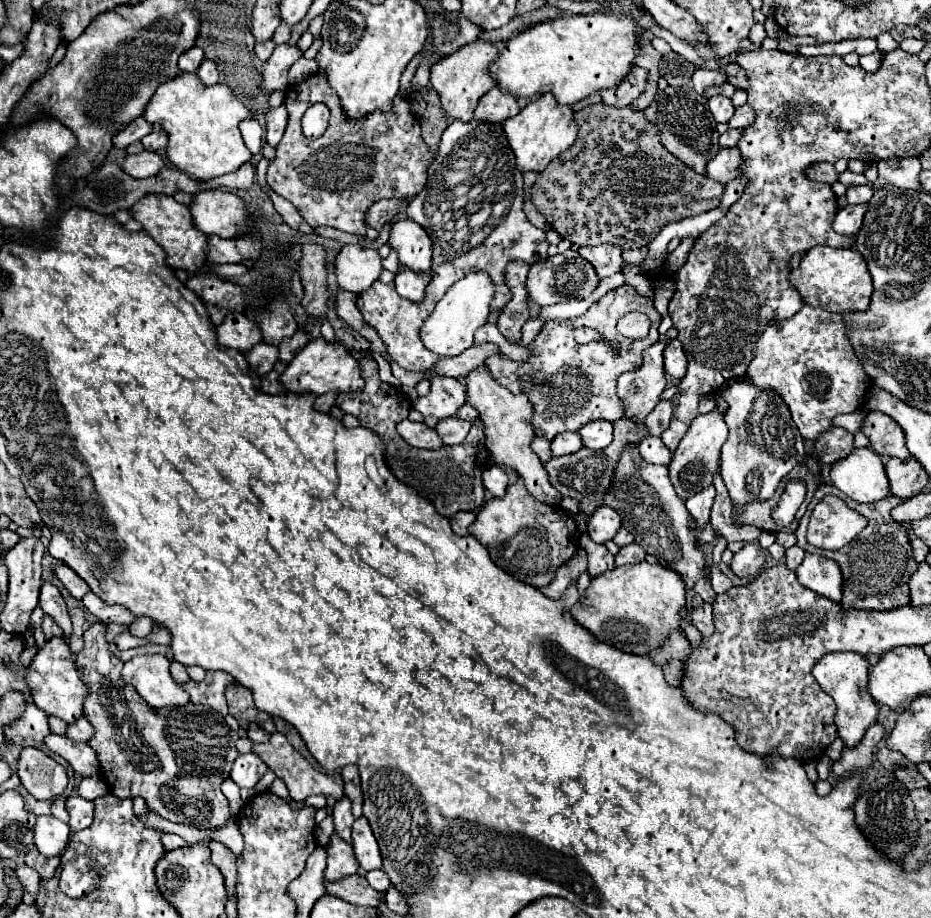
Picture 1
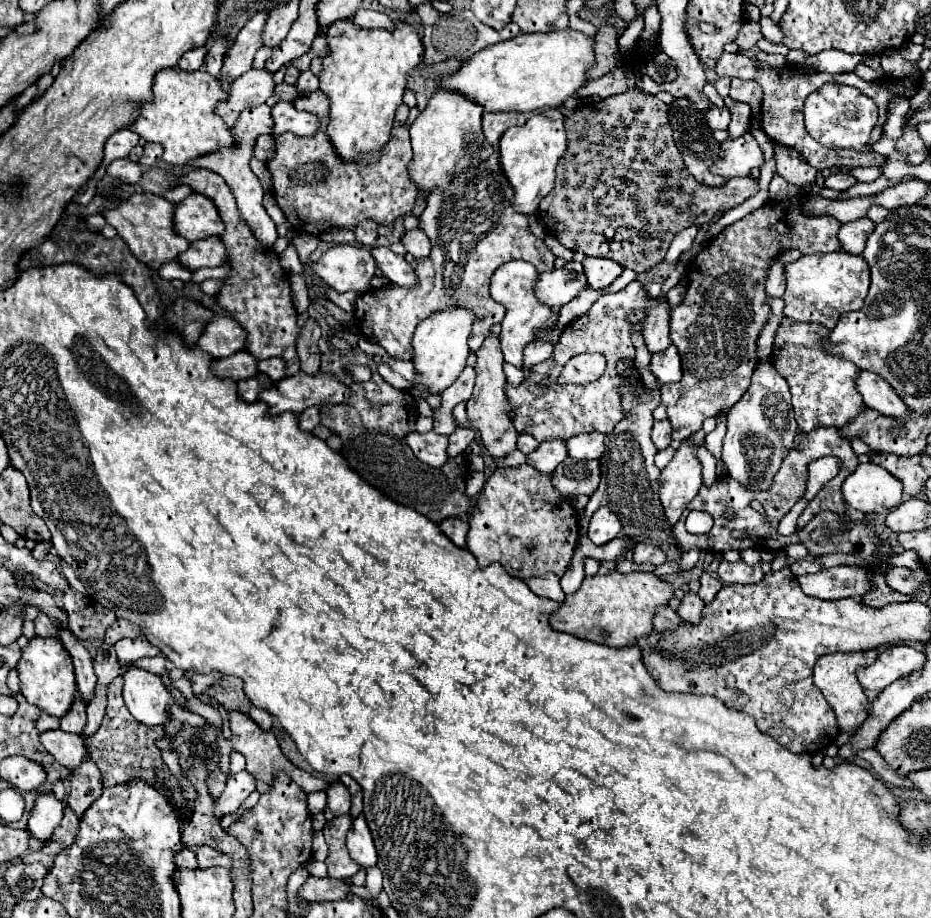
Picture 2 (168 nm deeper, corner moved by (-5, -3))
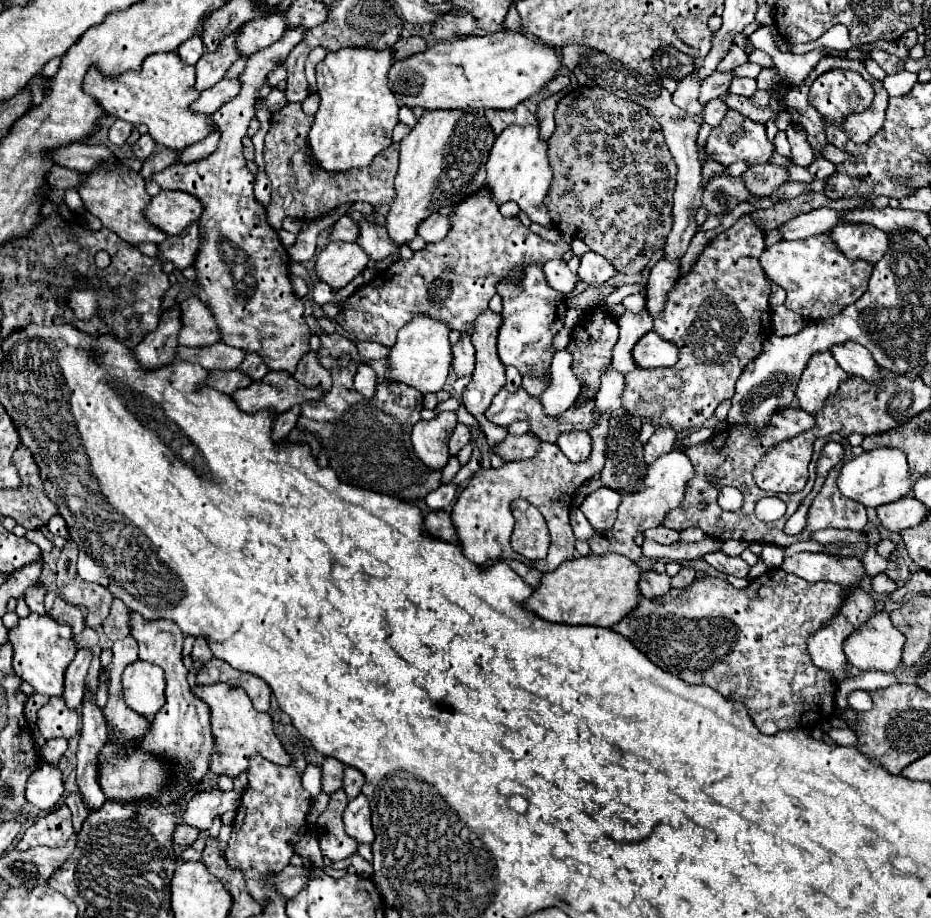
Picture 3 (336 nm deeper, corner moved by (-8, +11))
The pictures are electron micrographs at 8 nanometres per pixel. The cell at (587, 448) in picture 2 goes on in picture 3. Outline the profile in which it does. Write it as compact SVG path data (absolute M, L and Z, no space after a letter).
M569 431L557 439L557 445L571 461L585 461L593 449L593 439L587 431Z

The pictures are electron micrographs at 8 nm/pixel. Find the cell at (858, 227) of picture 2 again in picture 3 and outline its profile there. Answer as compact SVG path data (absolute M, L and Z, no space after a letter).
M839 223L831 231L831 239L849 259L867 259L877 263L887 249L887 235L863 223Z

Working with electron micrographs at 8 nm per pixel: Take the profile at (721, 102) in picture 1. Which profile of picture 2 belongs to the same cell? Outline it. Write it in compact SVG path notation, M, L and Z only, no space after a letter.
M710 107L706 111L706 123L710 129L728 129L728 123L730 123L730 111L724 107L724 109L718 109L718 107Z

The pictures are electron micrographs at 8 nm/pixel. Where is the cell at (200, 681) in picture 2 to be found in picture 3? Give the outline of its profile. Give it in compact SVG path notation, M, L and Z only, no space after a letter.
M197 637L197 639L195 639L191 659L193 659L193 661L201 661L203 665L205 665L207 661L211 661L211 659L213 659L213 653L211 653L209 645L203 641L203 637Z

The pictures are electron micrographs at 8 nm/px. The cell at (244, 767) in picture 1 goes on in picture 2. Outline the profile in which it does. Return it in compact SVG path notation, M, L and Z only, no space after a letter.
M248 771L230 775L222 795L214 801L214 817L222 819L224 815L234 813L240 807L240 803L254 791L254 787L256 787L256 779Z

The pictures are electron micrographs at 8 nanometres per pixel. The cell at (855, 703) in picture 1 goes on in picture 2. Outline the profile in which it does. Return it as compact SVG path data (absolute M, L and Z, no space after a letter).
M876 649L870 651L856 651L856 653L832 653L832 655L822 655L818 657L814 669L812 669L812 679L814 685L822 691L824 699L832 705L836 717L838 717L838 725L842 731L848 729L858 729L864 719L868 717L868 699L864 695L864 689L860 687L858 679L856 679L856 667L860 665L872 665L878 657Z

